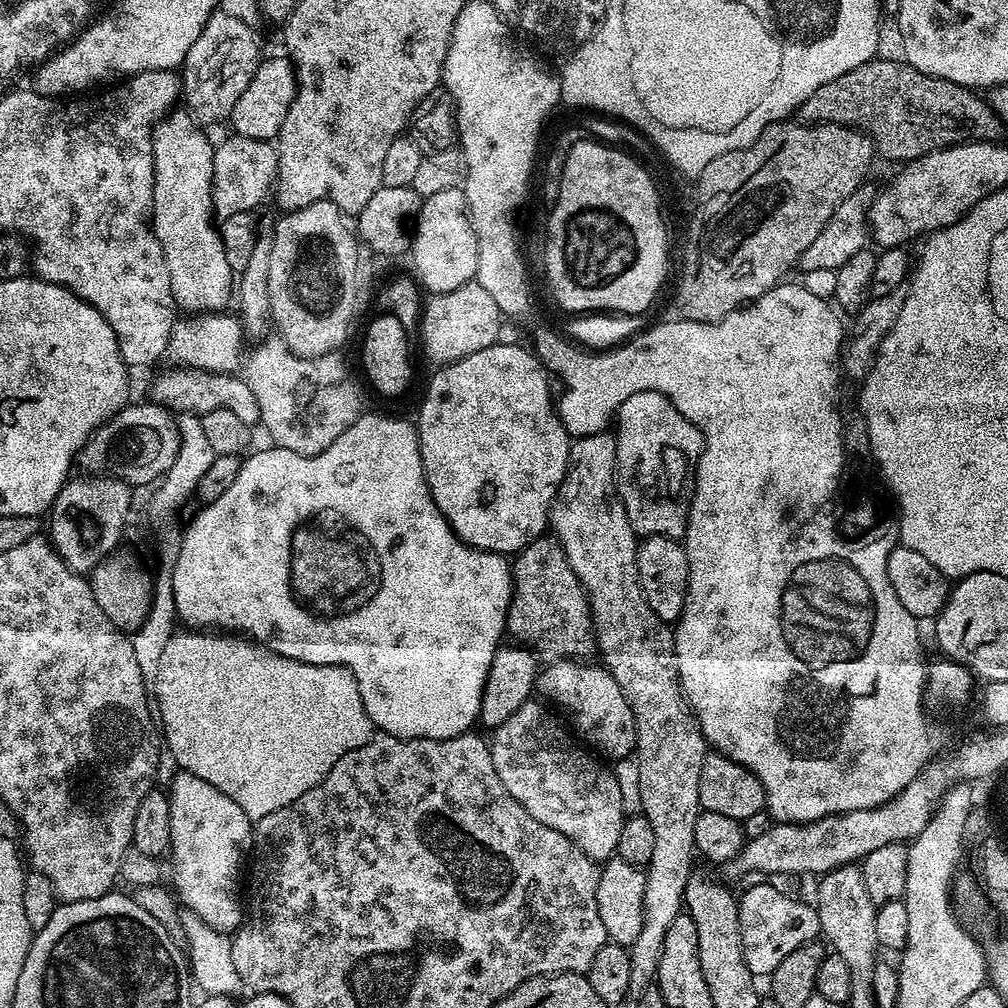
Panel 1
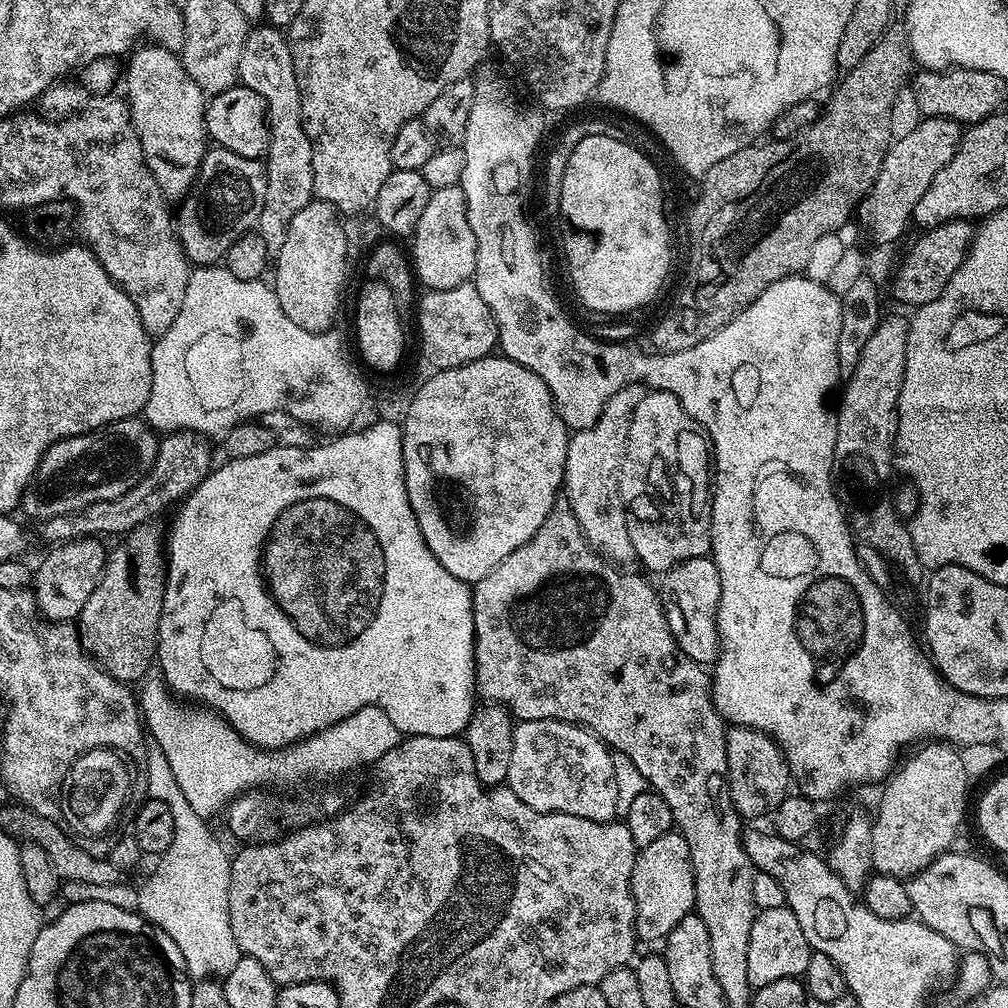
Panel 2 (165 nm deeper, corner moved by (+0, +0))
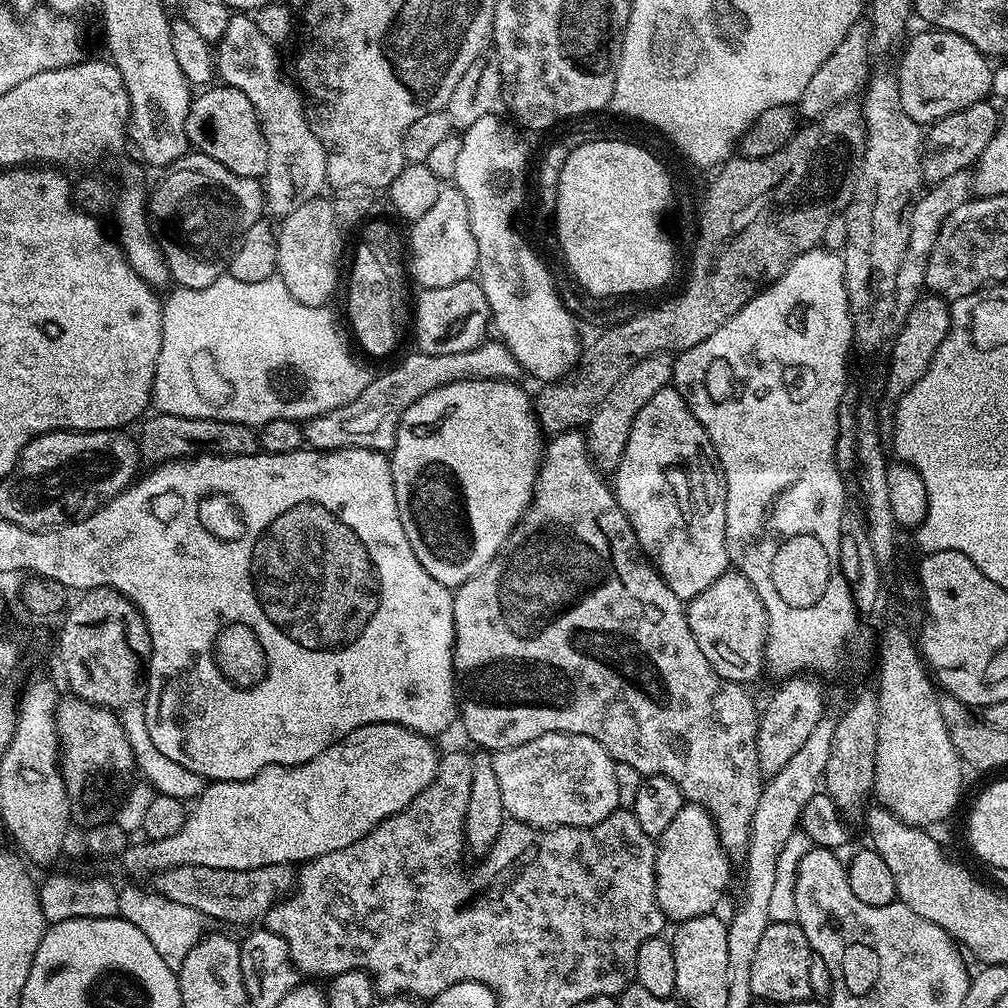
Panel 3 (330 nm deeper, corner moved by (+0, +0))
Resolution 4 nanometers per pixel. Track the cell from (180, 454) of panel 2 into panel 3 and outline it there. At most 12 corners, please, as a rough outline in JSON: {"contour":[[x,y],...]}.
{"contour":[[157,411],[139,425],[145,465],[200,453],[254,456],[251,424]]}

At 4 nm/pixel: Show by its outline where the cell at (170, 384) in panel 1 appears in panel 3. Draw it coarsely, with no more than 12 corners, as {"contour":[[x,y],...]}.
{"contour":[[496,338],[462,354],[419,350],[326,414],[303,421],[317,452],[396,444],[402,414],[456,380],[522,372]]}

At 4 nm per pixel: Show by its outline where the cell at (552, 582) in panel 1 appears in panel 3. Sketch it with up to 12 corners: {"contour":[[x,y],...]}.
{"contour":[[583,431],[452,592],[459,723],[594,738],[743,861],[745,685]]}

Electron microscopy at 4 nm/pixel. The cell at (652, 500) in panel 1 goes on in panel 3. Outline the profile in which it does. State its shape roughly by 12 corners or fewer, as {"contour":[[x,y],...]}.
{"contour":[[675,387],[630,426],[616,501],[679,600],[729,571],[716,451]]}

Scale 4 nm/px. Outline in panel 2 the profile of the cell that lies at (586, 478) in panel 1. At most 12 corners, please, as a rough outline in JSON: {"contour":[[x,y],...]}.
{"contour":[[643,384],[572,432],[563,491],[588,545],[636,560],[620,467]]}

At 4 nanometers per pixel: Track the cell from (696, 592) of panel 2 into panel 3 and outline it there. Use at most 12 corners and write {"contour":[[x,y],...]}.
{"contour":[[741,572],[687,601],[688,625],[722,678],[765,671],[768,615]]}

